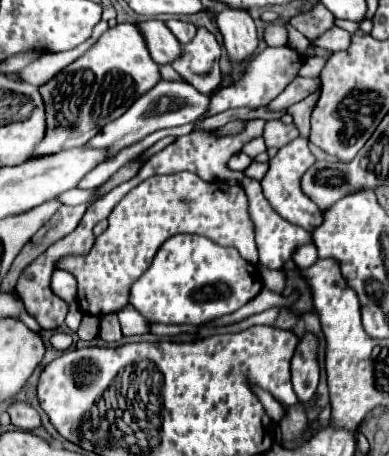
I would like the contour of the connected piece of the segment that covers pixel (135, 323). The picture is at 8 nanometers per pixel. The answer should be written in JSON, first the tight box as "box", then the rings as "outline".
{"box":[117,306,149,336],"outline":[[[125,306],[117,314],[119,314],[123,336],[133,336],[133,334],[145,334],[145,332],[149,332],[149,322],[135,308]]]}

